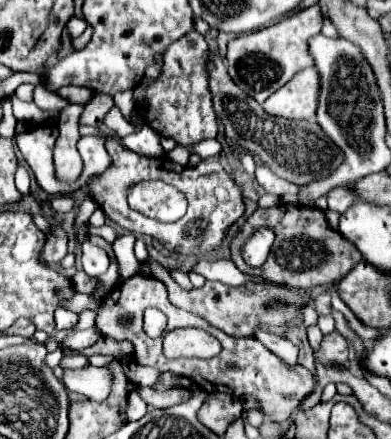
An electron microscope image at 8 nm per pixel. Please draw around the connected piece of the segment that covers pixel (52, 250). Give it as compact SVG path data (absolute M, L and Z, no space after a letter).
M52 227L52 235L48 235L48 243L44 247L42 259L46 259L46 263L50 263L50 267L56 267L66 277L72 277L76 274L76 269L64 269L60 267L60 261L66 257L66 253L68 253L66 233L60 227Z

